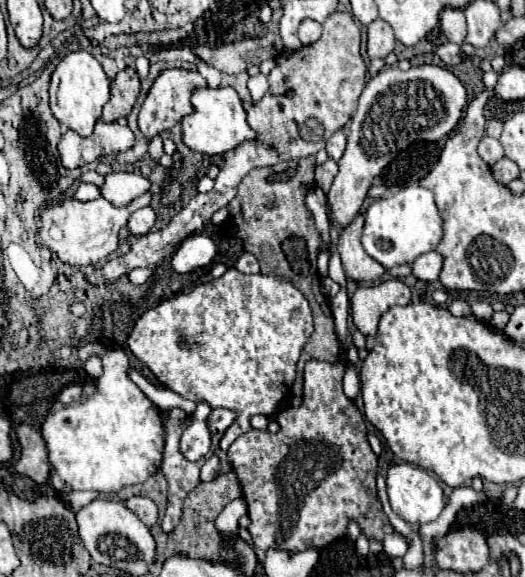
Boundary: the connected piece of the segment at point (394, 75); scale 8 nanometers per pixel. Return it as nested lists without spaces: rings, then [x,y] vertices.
[[[425,64],[407,72],[383,68],[371,76],[359,96],[359,106],[349,126],[347,150],[339,160],[339,172],[327,194],[331,224],[335,228],[351,224],[367,198],[373,178],[385,170],[395,158],[395,152],[417,140],[435,142],[447,136],[457,126],[465,106],[467,92],[463,84],[455,74],[439,66]]]

